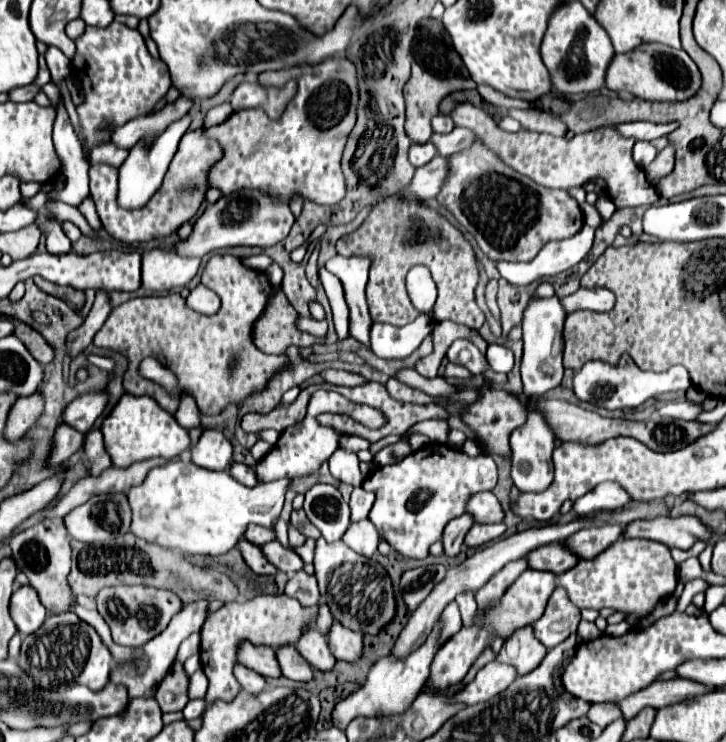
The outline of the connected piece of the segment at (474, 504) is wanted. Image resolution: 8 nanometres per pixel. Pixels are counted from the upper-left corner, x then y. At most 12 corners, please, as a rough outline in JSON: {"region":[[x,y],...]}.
{"region":[[492,492],[474,494],[466,506],[480,524],[504,520]]}

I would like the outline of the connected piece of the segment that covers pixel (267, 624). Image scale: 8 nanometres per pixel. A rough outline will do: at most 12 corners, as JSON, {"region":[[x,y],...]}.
{"region":[[256,596],[202,624],[206,702],[234,700],[236,644],[296,644],[318,606]]}

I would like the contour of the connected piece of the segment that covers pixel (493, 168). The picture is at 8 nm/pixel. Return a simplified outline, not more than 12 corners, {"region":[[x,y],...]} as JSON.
{"region":[[480,138],[436,200],[490,260],[534,260],[584,226],[566,190]]}

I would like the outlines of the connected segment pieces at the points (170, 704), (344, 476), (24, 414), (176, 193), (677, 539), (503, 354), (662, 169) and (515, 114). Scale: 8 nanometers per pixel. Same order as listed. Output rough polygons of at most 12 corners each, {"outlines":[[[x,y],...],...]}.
{"outlines":[[[180,660],[154,694],[164,712],[188,704],[190,678]],[[336,450],[330,458],[334,478],[352,486],[362,484],[358,456]],[[40,394],[18,398],[6,416],[4,438],[16,440],[36,424]],[[182,136],[146,206],[116,204],[116,168],[90,166],[98,216],[120,242],[174,234],[196,216],[220,144]],[[658,516],[626,524],[624,538],[690,548],[710,532],[694,516]],[[500,344],[488,346],[486,360],[494,372],[508,372],[514,356]],[[668,144],[646,166],[646,178],[656,184],[674,168],[674,148]],[[540,108],[508,110],[522,128],[566,134],[566,124]]]}

